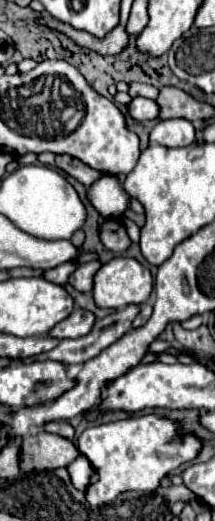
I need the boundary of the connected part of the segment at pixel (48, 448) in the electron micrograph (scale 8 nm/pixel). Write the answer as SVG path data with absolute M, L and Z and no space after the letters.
M45 430L25 438L21 444L21 460L25 462L33 458L29 466L33 466L35 470L55 470L67 466L77 458L77 454L79 452L71 440L57 434L49 434Z

